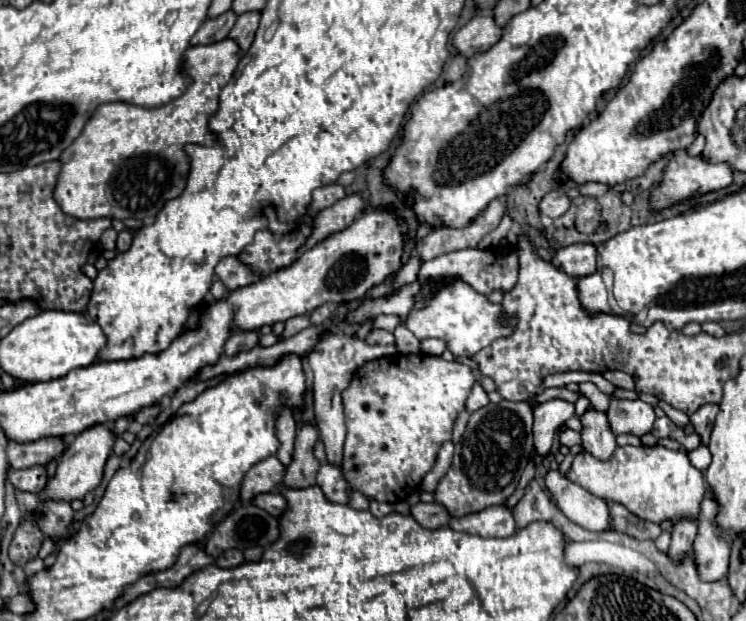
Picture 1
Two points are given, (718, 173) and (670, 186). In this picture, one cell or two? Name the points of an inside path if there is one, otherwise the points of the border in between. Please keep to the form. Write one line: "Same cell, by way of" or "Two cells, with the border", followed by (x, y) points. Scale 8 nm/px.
Same cell, by way of (680, 179)

